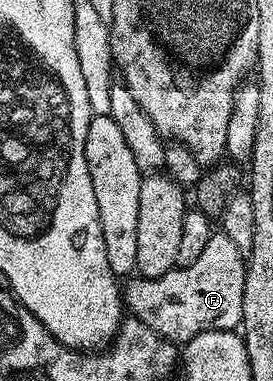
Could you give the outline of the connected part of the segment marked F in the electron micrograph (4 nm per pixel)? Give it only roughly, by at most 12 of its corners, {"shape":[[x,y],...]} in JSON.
{"shape":[[220,230],[187,268],[131,279],[125,311],[187,342],[242,322],[244,254]]}

